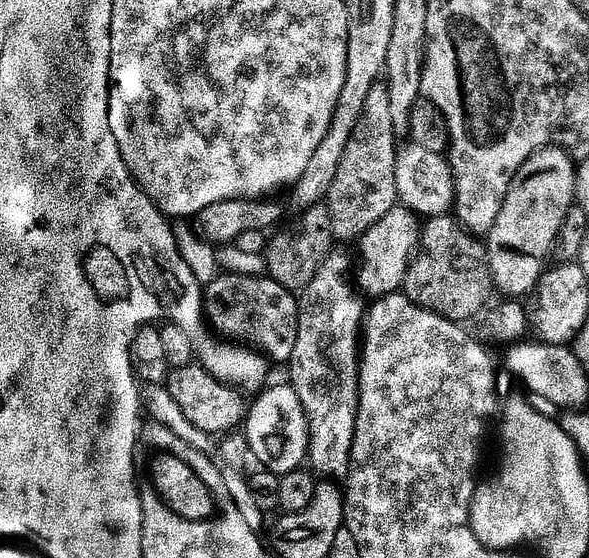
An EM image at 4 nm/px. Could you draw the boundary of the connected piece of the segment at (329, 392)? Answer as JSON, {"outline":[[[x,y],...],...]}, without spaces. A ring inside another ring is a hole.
{"outline":[[[331,254],[320,264],[307,288],[303,292],[300,291],[297,331],[289,350],[291,356],[287,380],[299,397],[310,430],[308,463],[310,468],[312,466],[321,474],[319,476],[325,478],[330,474],[344,474],[344,476],[347,474],[355,419],[355,396],[358,385],[352,367],[352,341],[365,318],[361,316],[363,308],[349,284],[346,274],[348,268],[349,262],[343,255]],[[321,290],[329,294],[329,314],[325,314],[325,318],[321,318]]]}

